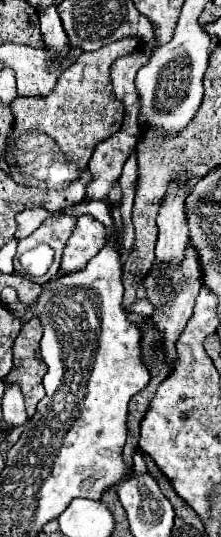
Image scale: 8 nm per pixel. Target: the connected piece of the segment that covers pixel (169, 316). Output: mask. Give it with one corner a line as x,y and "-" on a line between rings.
191,243
187,245
187,253
185,253
181,265
167,265
167,263
157,265
157,263
155,263
155,265
149,269
149,273
145,275
143,287
145,287
145,297
147,297
147,301
155,307
155,311
153,311
153,315
149,317
149,321
151,321
151,325
161,333
161,337
163,337
163,339
161,339
161,347
163,347
167,365
171,367
171,365
175,363
175,357
177,357
175,343
177,343
179,335
183,333
187,321
191,319
195,297
197,297
197,293
199,293
201,287
203,287
201,263
199,263
199,257
197,257
197,251
193,249
193,245
191,245

